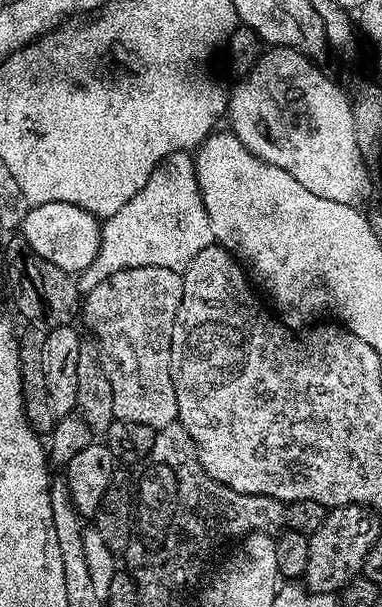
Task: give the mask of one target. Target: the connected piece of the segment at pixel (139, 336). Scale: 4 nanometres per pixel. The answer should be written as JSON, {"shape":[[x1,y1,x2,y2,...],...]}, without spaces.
{"shape":[[125,266,83,297,82,320,84,316,100,354,100,365,110,378,118,420,142,422,142,426,157,430,177,423,170,350,183,285,184,277,175,268]]}

